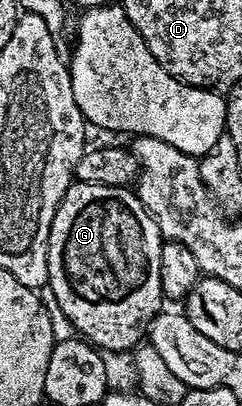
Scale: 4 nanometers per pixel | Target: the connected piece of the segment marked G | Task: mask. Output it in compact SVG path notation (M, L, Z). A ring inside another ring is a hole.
M73 182L67 189L61 204L55 210L54 221L50 226L49 245L47 246L47 274L49 282L48 291L53 291L53 300L57 308L78 328L80 335L88 340L94 348L102 353L129 352L136 349L146 339L149 325L153 319L163 311L163 297L161 294L161 279L159 278L159 254L163 237L159 226L156 224L148 209L137 196L136 191L128 187L116 188L115 186L103 186L102 184L83 184Z

